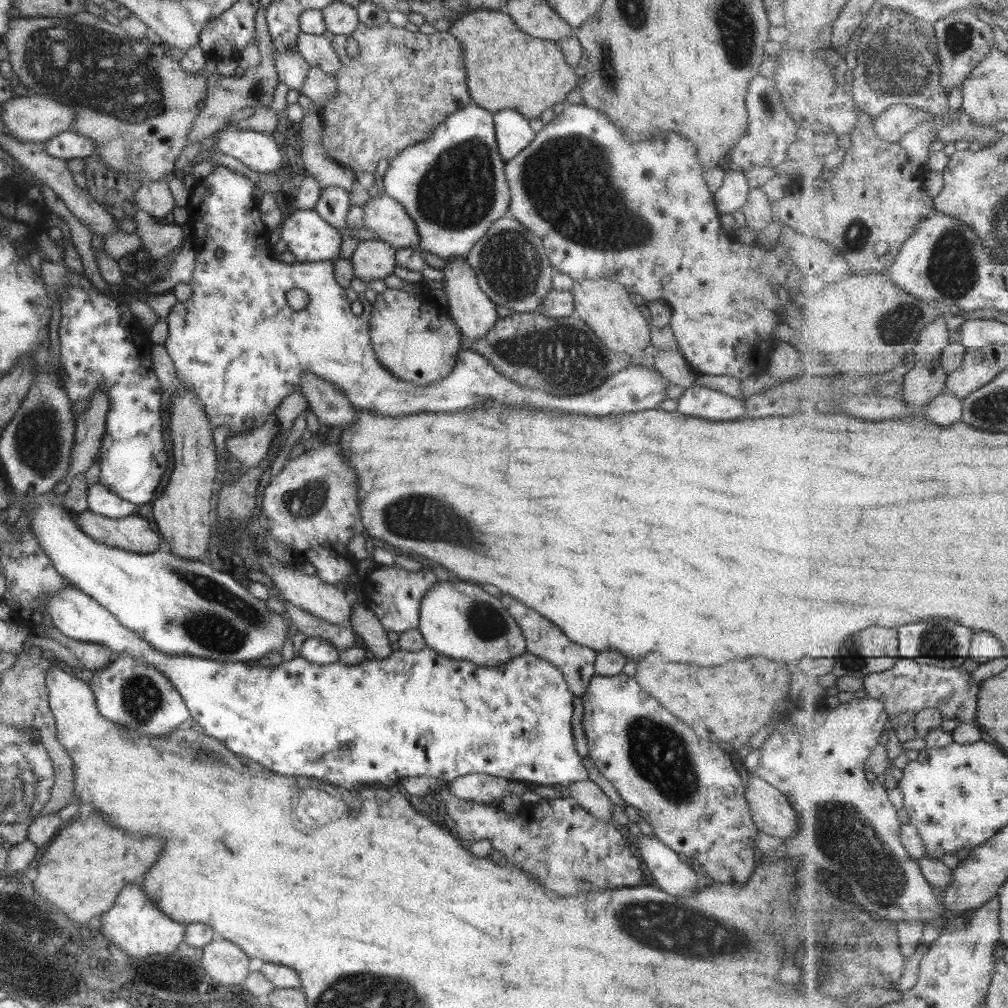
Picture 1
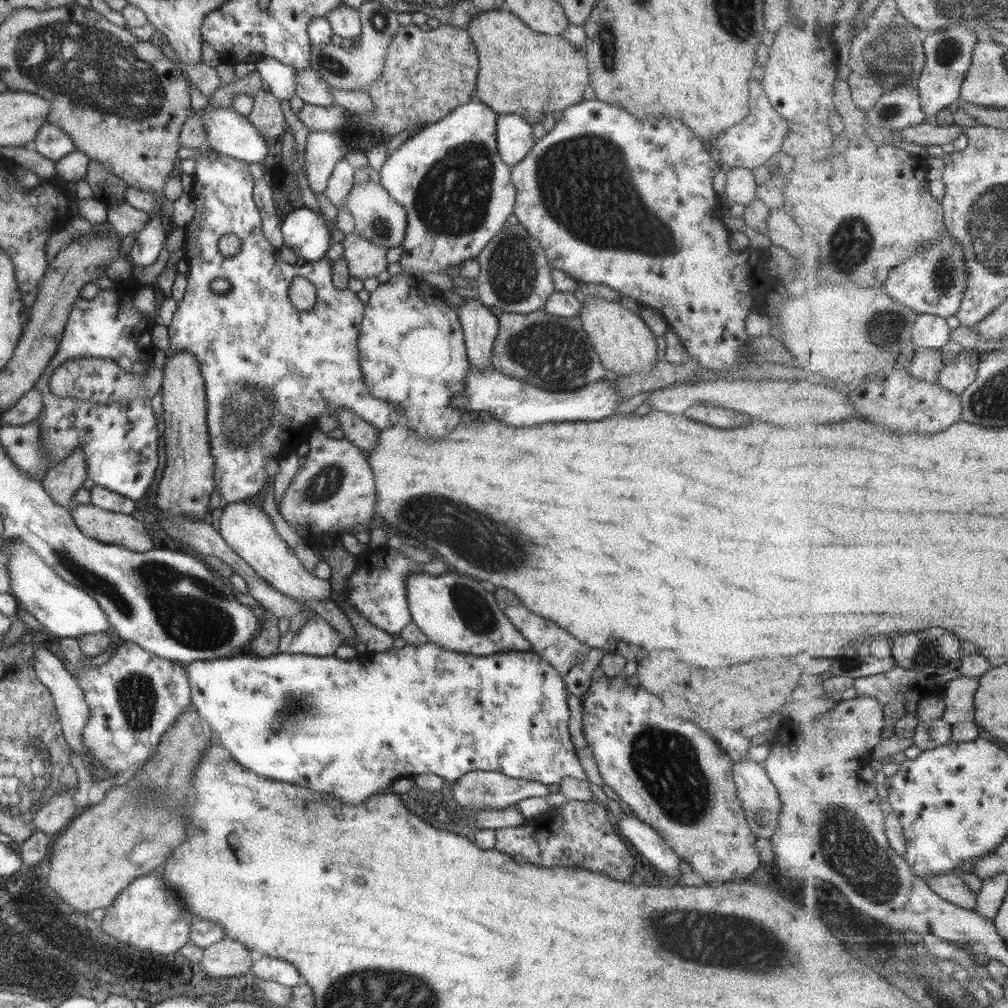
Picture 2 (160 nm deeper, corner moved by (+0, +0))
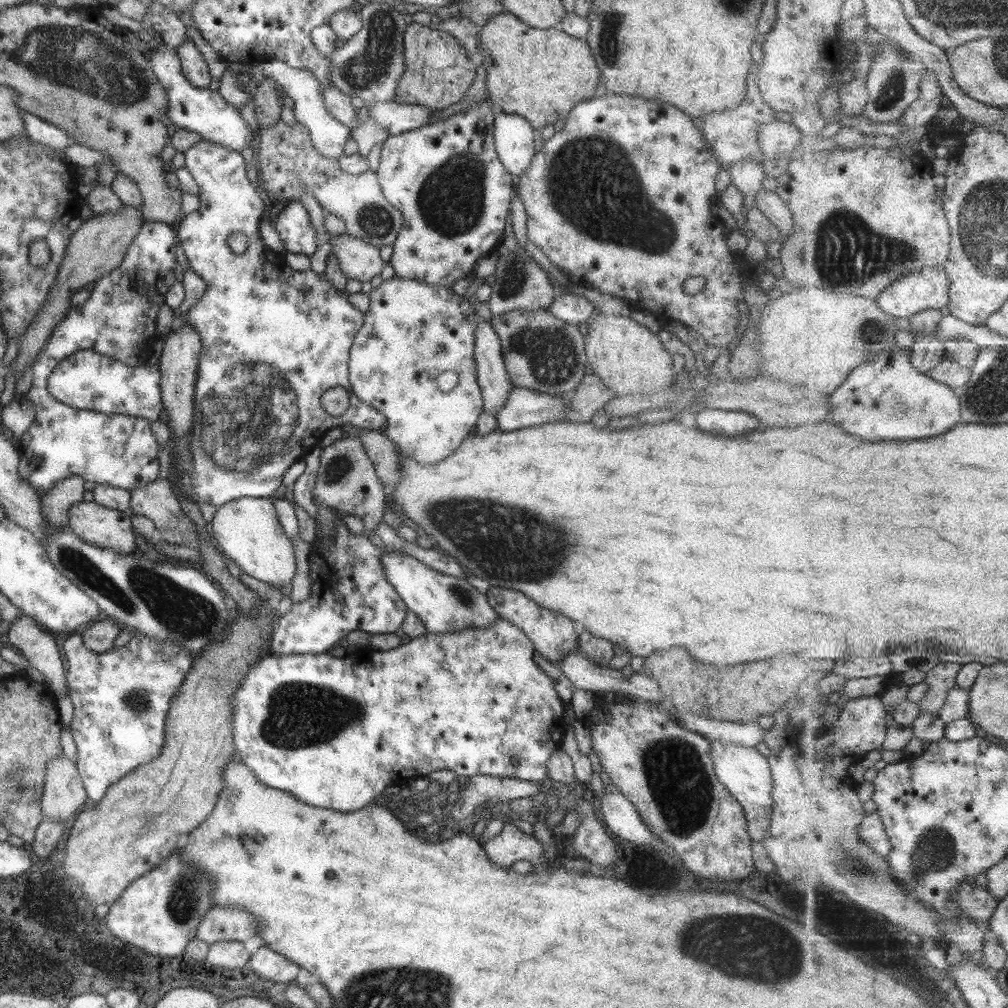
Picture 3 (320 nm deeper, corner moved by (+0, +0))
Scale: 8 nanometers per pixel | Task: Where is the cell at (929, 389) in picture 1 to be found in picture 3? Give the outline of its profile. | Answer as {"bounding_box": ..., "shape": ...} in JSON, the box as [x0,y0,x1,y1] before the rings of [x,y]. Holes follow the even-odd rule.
{"bounding_box":[911,335,945,374],"shape":[[[936,335],[914,337],[911,360],[919,372],[929,374],[945,358],[943,339]]]}

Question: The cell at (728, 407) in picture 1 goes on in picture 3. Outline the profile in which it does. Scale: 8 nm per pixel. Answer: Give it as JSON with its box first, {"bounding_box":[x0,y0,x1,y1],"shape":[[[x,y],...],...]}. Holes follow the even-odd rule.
{"bounding_box":[695,408,759,436],"shape":[[[703,408],[695,413],[696,428],[717,436],[741,436],[759,426],[759,422],[743,411]]]}

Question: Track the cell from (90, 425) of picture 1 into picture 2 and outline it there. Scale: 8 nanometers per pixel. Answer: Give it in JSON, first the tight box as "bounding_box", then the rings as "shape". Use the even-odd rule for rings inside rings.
{"bounding_box":[40,448,85,510],"shape":[[[76,448],[67,458],[47,469],[40,483],[54,504],[70,510],[73,495],[82,487],[85,478],[83,453]]]}

